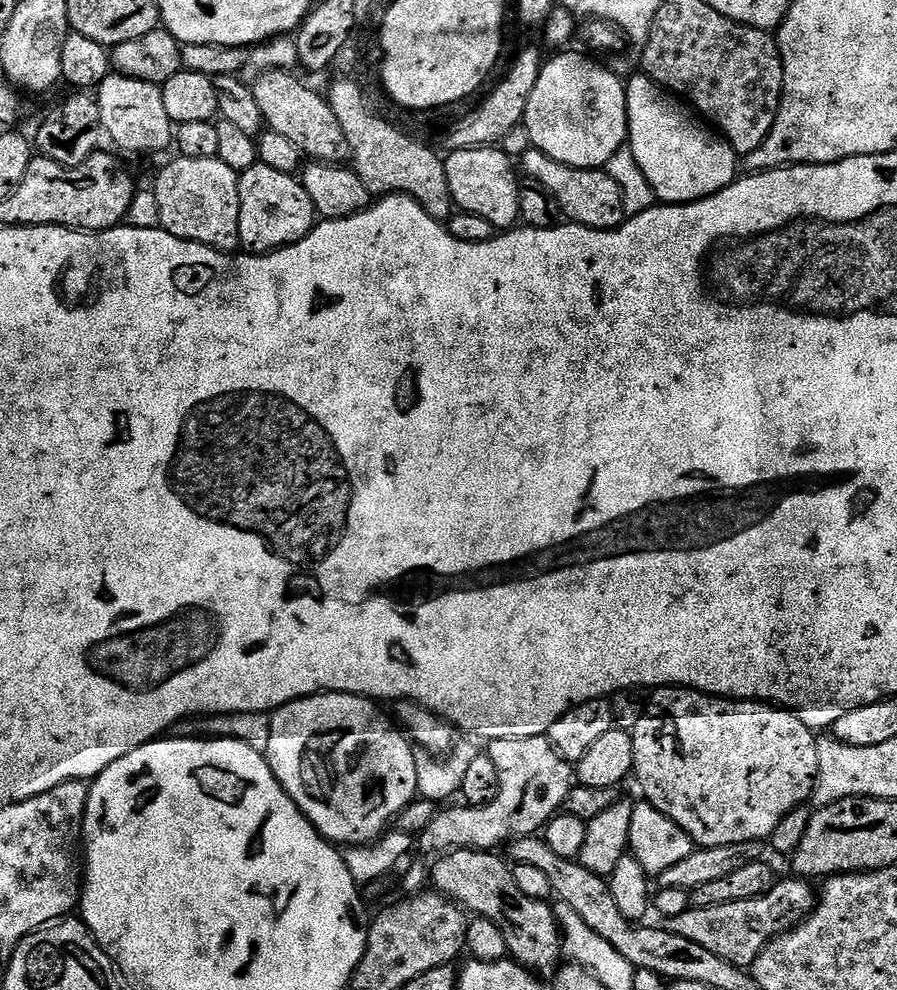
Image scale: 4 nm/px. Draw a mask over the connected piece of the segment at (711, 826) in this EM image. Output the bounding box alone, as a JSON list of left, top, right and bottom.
[631,686,818,848]

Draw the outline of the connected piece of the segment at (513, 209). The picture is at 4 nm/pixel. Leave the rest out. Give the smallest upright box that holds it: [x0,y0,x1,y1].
[444,147,520,230]

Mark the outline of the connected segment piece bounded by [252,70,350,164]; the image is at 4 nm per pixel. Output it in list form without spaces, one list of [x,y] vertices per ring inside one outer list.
[[[288,70],[267,71],[252,84],[252,93],[254,98],[258,98],[258,110],[262,110],[265,125],[271,131],[290,138],[290,142],[294,142],[309,161],[325,164],[347,161],[350,153],[346,134],[342,134],[342,126],[338,118],[334,118],[334,110],[330,110],[327,99],[290,73]]]

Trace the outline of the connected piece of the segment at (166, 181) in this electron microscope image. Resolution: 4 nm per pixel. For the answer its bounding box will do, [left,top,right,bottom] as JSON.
[154,158,240,253]

